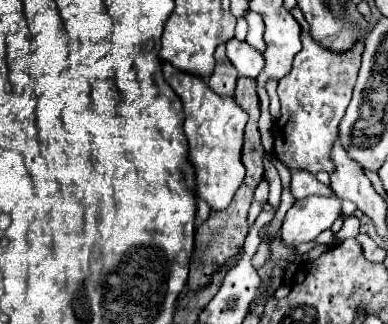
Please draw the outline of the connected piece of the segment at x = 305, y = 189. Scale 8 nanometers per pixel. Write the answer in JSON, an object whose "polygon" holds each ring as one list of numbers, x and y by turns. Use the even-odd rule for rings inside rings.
{"polygon":[[297,171,291,175,291,193,295,199,301,199,301,197,309,197,309,195,333,195,333,191,319,183,315,179,315,175,307,173,307,171]]}

